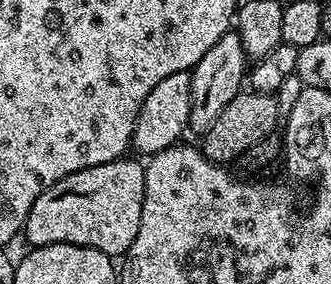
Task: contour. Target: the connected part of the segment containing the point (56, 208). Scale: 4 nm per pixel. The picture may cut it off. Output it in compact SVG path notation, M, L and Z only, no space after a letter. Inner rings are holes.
M125 157L62 177L62 181L50 185L50 189L46 189L46 193L42 193L34 201L24 222L23 238L28 238L32 247L73 243L83 247L93 247L113 257L127 255L128 246L134 241L134 237L138 237L138 225L142 222L144 168L145 164L139 158Z

